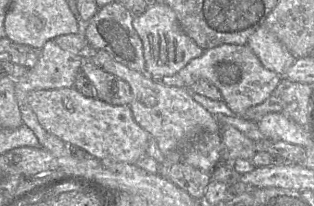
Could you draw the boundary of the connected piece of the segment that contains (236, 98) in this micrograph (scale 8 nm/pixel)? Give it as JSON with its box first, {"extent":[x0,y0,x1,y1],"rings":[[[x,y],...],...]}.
{"extent":[177,44,281,116],"rings":[[[223,44],[204,50],[200,57],[192,59],[177,75],[187,88],[200,79],[213,84],[221,92],[222,101],[236,116],[242,116],[248,108],[263,103],[281,81],[281,76],[264,68],[247,45],[236,44]]]}

